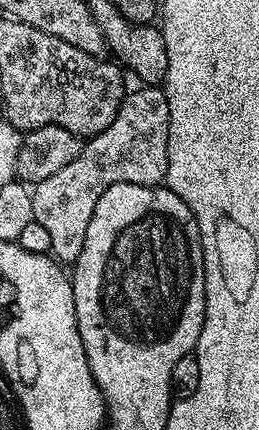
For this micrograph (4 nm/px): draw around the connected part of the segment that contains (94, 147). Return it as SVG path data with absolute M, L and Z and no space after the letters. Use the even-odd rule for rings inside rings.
M159 95L144 96L133 104L126 98L118 106L114 122L91 137L70 166L31 189L34 223L50 236L51 255L61 265L75 265L86 242L86 226L90 226L94 206L110 186L141 184L154 188L164 184L168 169L169 122L170 110Z

